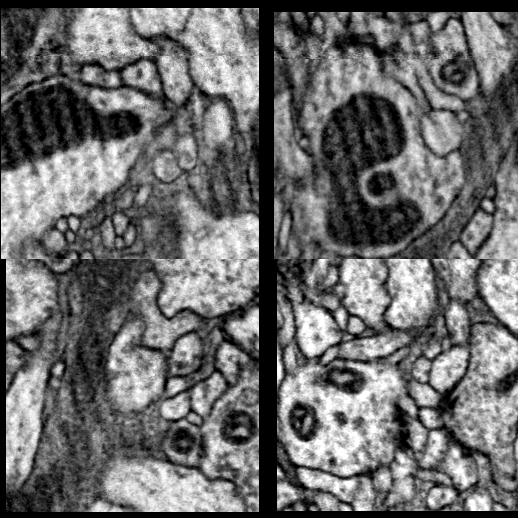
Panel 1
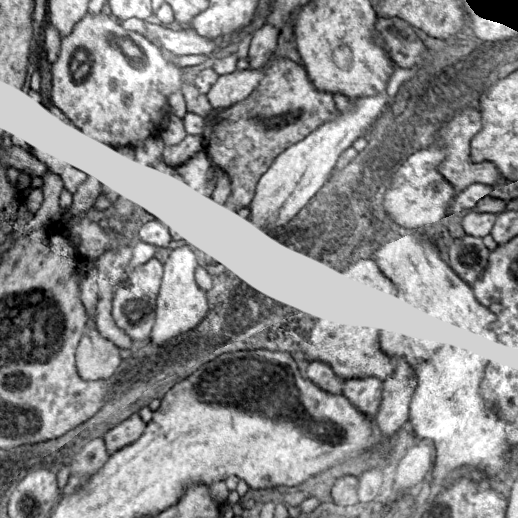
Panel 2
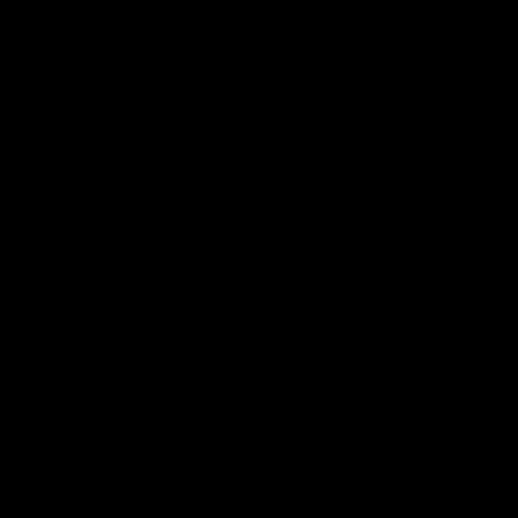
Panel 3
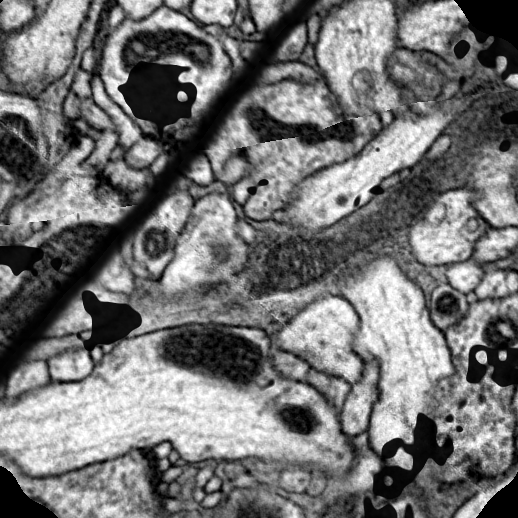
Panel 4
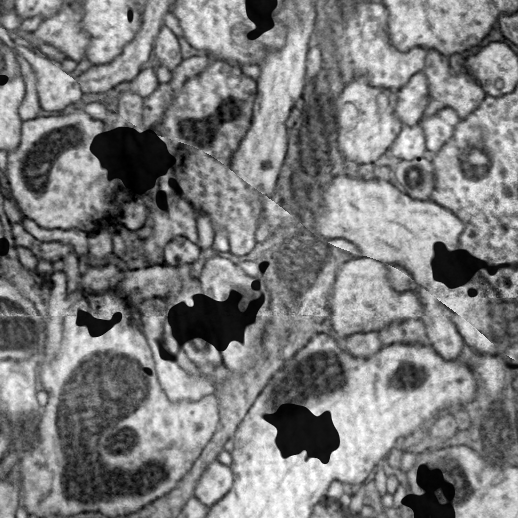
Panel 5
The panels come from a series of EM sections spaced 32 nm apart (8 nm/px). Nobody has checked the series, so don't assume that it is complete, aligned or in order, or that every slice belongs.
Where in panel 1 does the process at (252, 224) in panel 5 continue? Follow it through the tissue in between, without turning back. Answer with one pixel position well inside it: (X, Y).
(481, 413)

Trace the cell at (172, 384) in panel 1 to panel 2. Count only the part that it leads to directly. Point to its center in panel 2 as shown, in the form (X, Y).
(489, 205)

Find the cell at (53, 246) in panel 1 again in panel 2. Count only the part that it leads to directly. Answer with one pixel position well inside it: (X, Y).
(219, 492)

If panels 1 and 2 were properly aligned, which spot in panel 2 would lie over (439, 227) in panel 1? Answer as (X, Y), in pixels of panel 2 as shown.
(52, 443)

